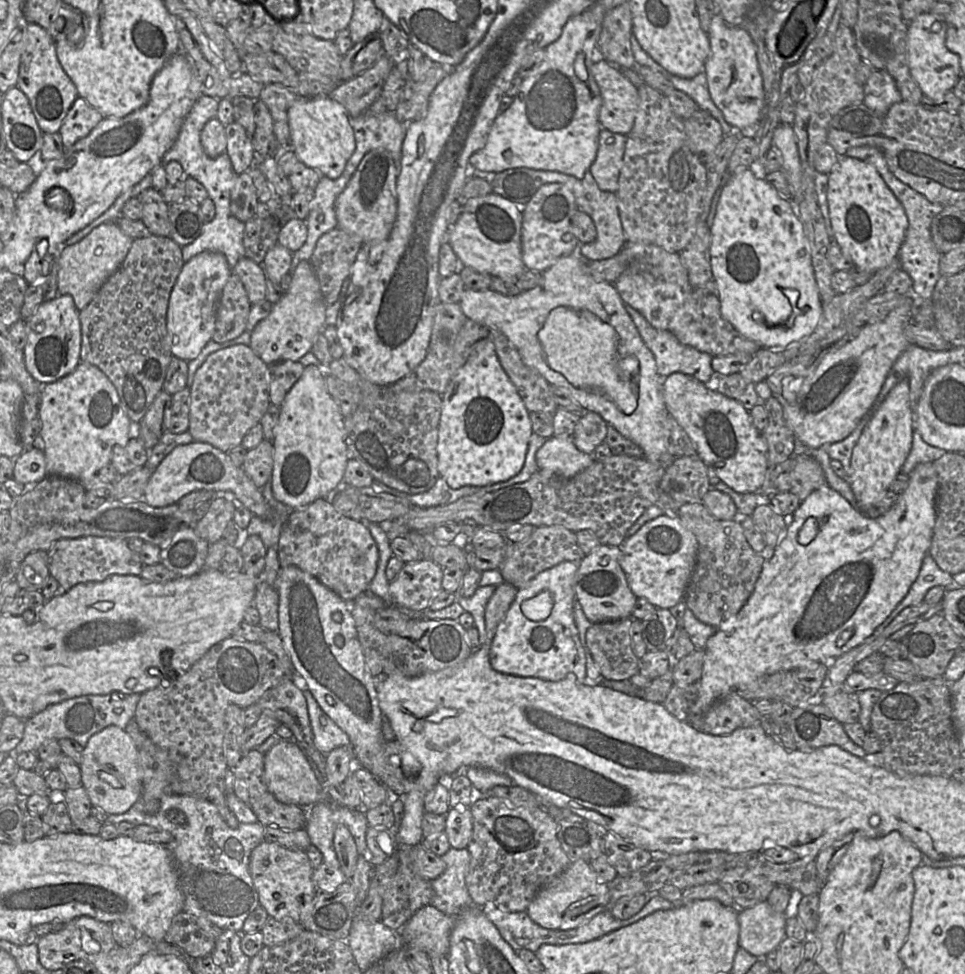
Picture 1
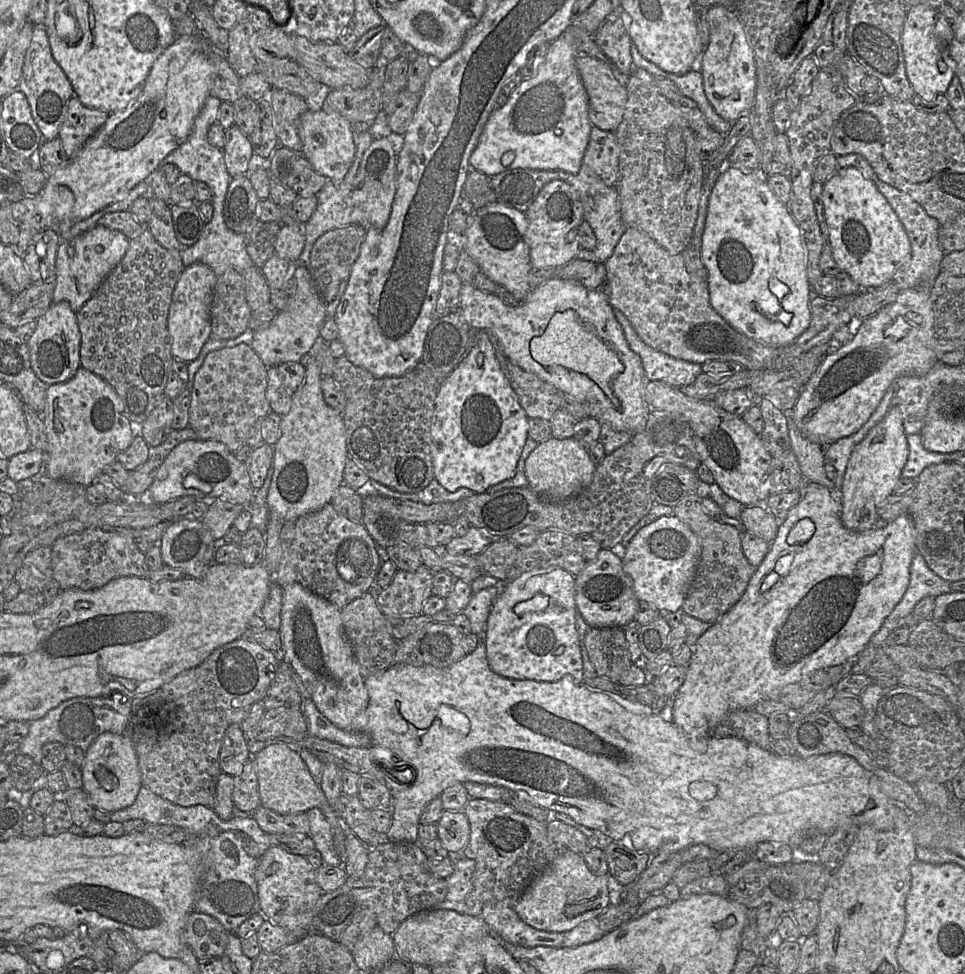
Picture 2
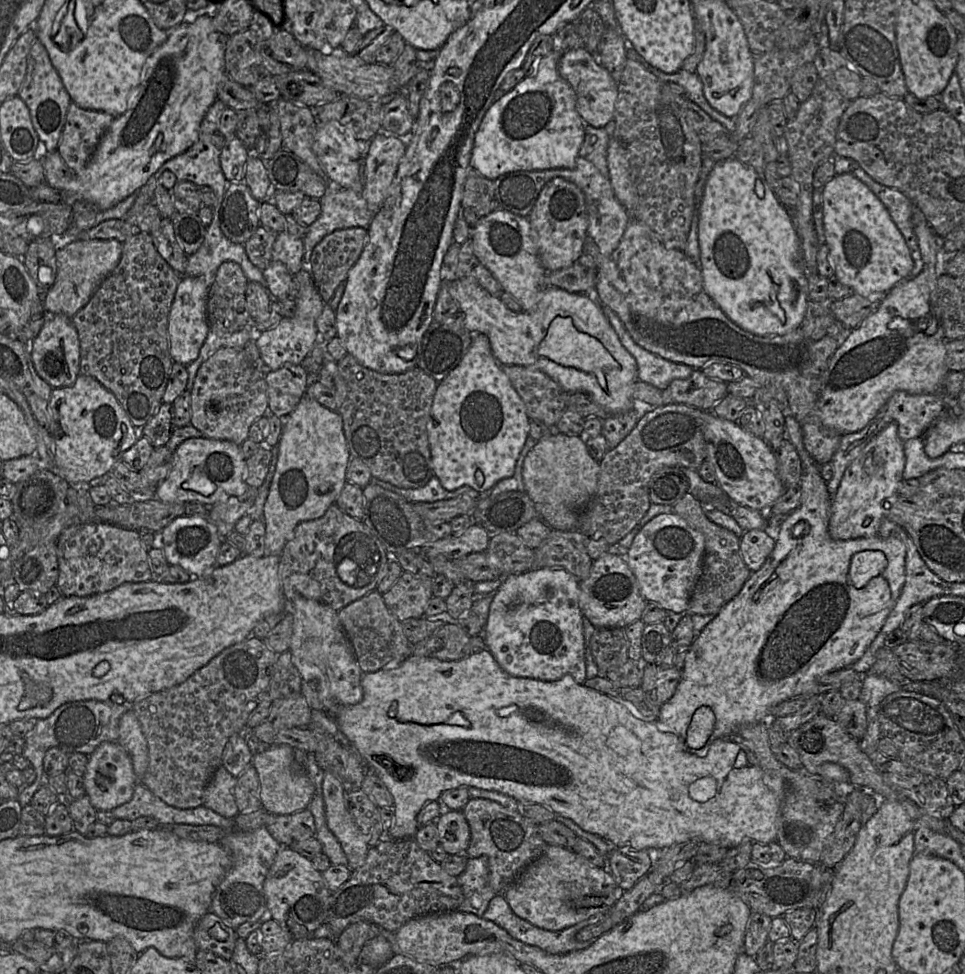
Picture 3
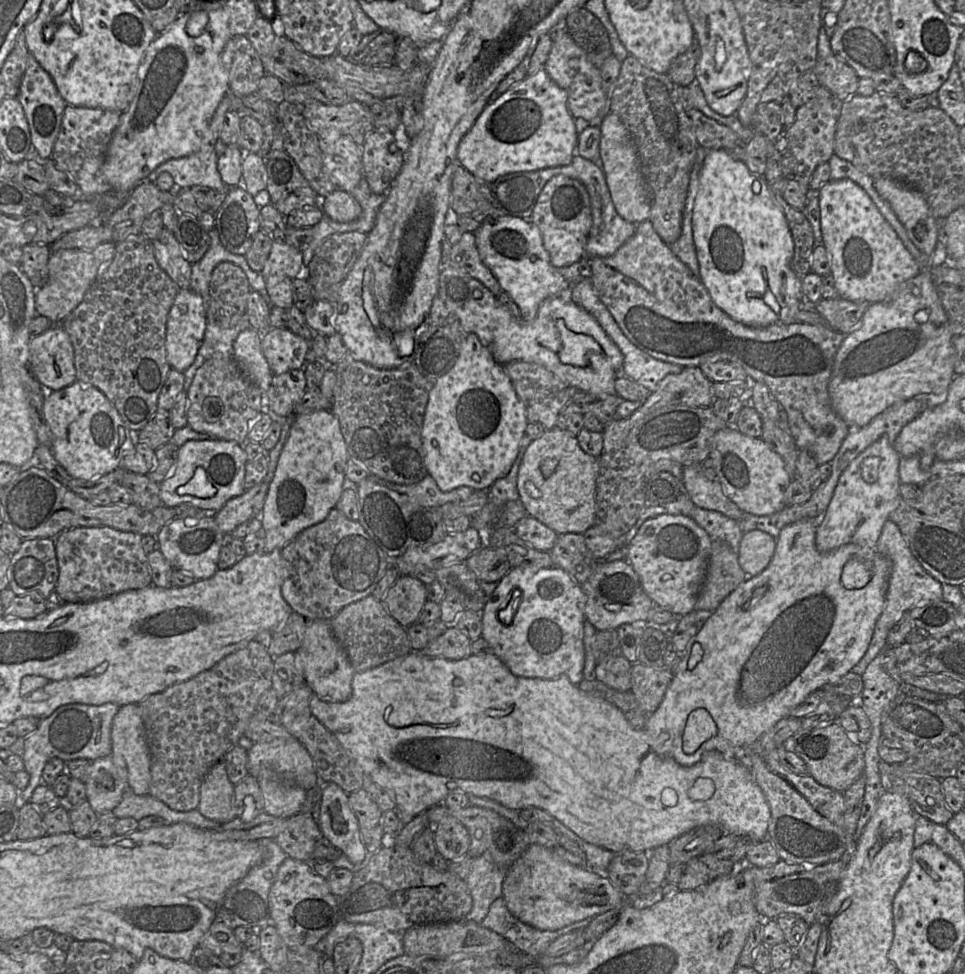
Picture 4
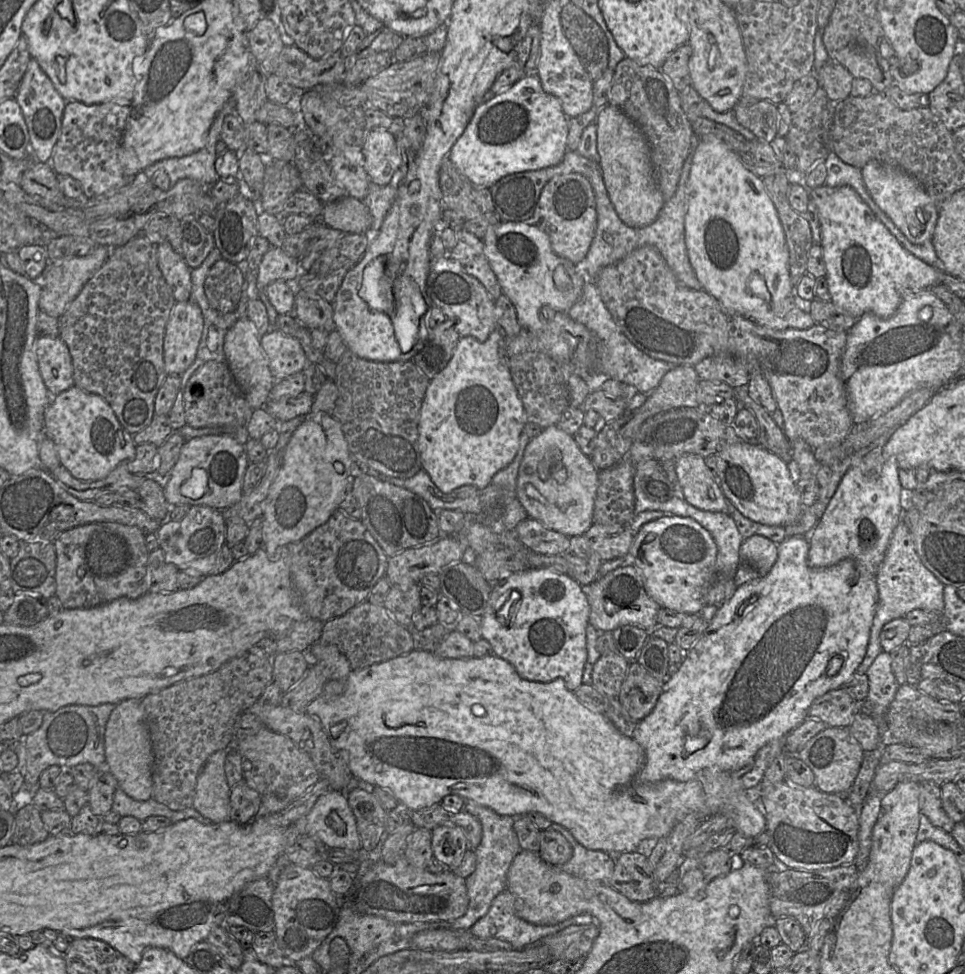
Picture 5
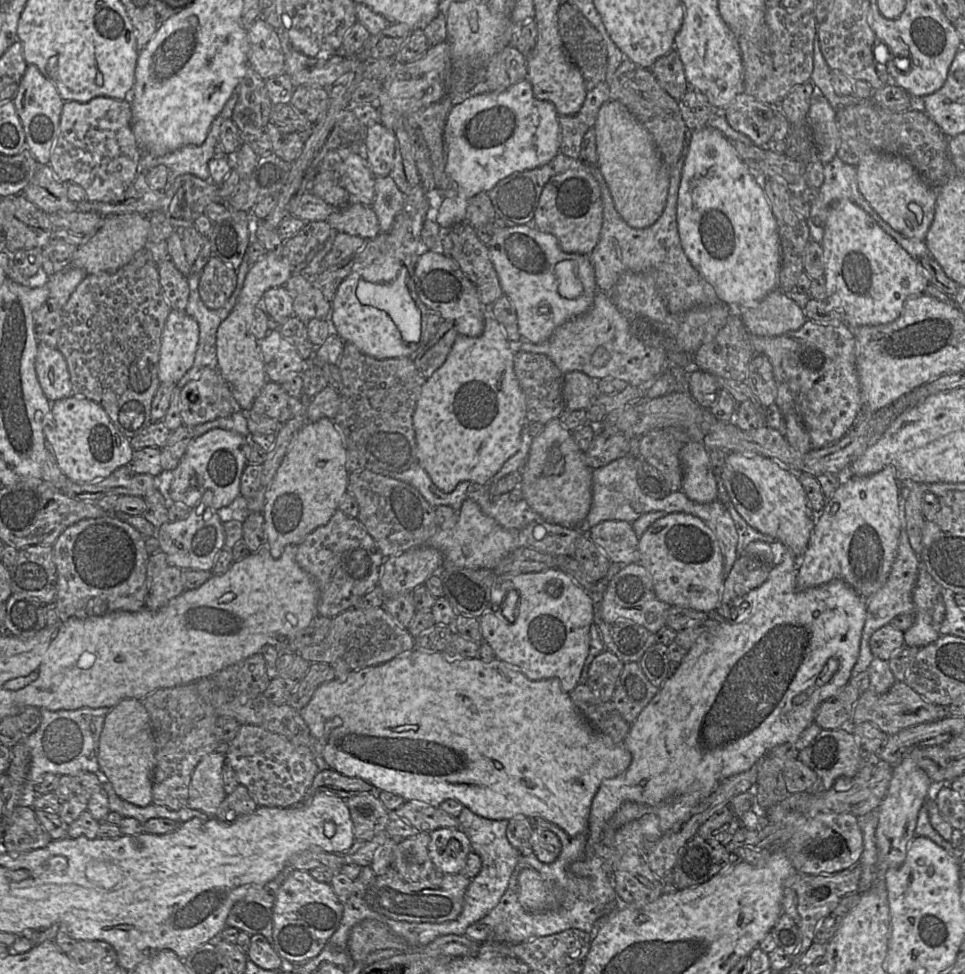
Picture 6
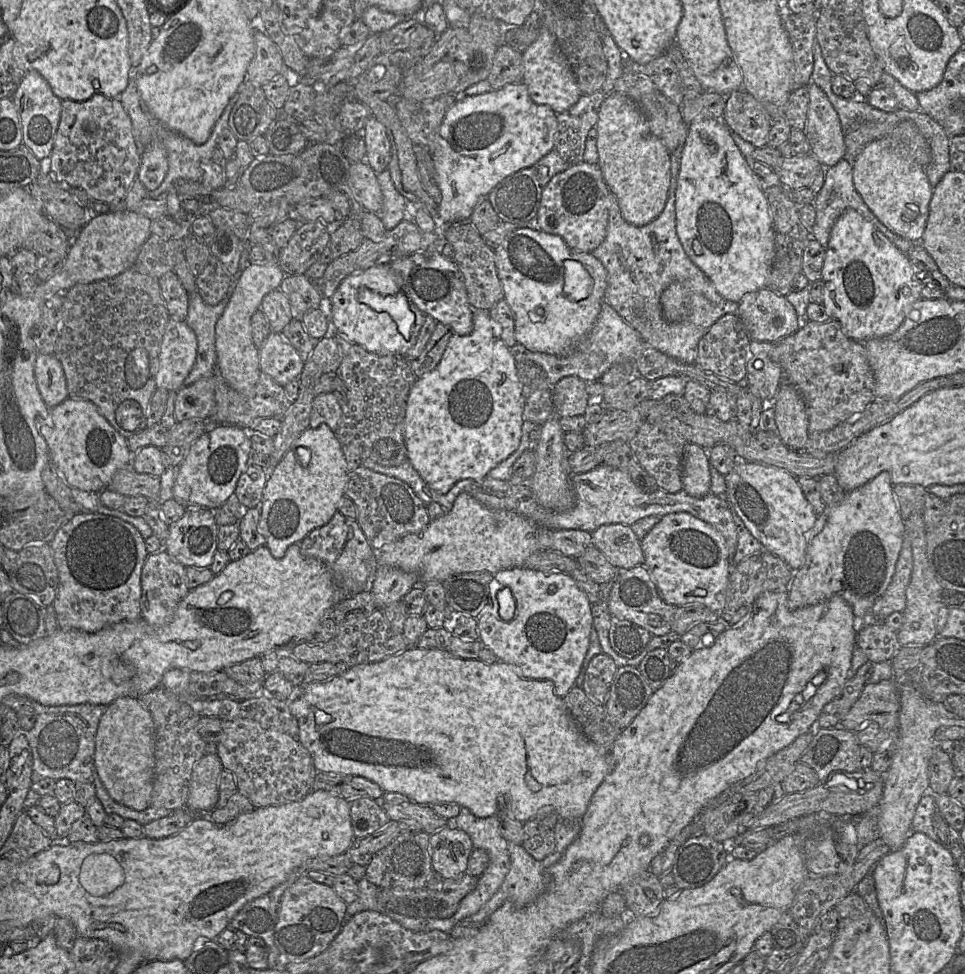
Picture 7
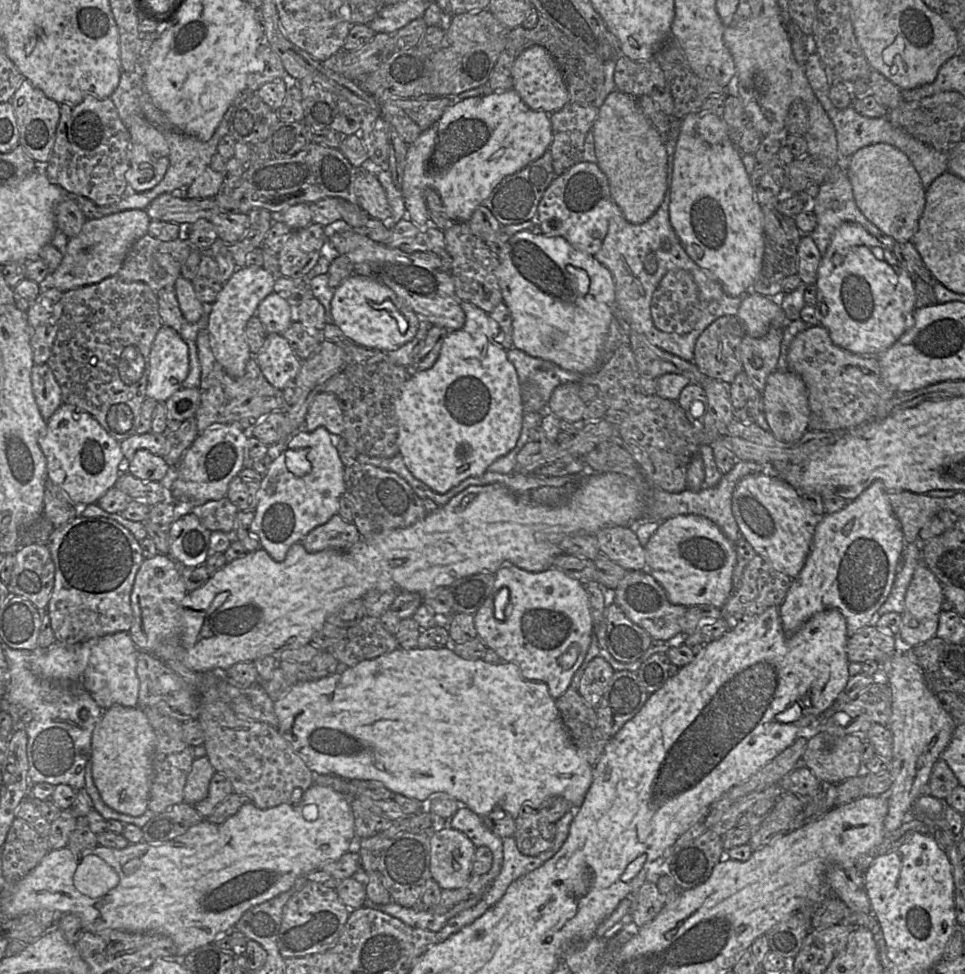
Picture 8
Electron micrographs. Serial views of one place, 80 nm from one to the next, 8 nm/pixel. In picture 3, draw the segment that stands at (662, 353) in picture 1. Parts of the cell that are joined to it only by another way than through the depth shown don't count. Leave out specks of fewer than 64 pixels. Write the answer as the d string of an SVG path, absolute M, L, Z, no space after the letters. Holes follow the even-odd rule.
M601 306L621 344L636 361L638 381L664 390L673 380L688 378L695 370L685 364L666 360L636 344L619 317L608 307Z

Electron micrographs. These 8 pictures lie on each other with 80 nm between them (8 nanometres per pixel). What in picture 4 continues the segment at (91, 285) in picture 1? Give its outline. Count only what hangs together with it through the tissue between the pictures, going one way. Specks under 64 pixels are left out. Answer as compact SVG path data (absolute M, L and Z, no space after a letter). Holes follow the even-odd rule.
M109 241L99 244L93 250L62 249L52 252L48 261L48 280L41 288L36 288L35 307L37 315L47 317L53 324L61 323L83 300L86 292L98 275L114 258L116 243Z

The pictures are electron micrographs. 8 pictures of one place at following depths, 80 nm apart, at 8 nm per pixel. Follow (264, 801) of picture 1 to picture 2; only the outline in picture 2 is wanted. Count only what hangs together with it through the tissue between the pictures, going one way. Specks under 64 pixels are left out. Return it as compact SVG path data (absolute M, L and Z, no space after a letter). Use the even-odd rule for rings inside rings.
M260 805L253 812L253 817L260 828L268 834L304 834L310 836L310 823L306 812L282 815Z

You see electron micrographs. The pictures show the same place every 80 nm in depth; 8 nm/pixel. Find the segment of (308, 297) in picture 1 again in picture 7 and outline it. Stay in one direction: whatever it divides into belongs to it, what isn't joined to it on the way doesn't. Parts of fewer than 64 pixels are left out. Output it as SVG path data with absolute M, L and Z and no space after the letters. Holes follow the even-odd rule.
M272 331L259 348L261 372L281 386L299 378L304 363L296 349L281 333Z

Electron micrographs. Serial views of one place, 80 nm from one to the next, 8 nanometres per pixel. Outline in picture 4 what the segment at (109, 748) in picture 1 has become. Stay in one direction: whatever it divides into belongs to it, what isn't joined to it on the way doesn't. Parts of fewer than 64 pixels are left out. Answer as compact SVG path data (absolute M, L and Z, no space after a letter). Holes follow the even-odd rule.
M111 755L97 758L90 762L84 785L87 802L97 814L112 811L128 788L127 770L117 767Z

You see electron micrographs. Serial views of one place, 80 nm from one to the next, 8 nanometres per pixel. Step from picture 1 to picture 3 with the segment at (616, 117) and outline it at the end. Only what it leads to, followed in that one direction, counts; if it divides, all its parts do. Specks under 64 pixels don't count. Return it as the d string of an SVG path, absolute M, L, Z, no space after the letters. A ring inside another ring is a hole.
M584 48L565 51L558 64L558 72L576 94L576 109L586 125L604 128L615 135L614 111L618 96L618 82Z

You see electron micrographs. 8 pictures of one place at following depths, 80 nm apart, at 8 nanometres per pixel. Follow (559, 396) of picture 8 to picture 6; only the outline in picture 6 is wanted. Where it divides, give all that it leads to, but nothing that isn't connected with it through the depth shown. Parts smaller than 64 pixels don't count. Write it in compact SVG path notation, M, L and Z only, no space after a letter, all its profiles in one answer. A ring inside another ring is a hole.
M572 371L563 376L563 398L565 409L586 410L598 395L597 380L583 372Z

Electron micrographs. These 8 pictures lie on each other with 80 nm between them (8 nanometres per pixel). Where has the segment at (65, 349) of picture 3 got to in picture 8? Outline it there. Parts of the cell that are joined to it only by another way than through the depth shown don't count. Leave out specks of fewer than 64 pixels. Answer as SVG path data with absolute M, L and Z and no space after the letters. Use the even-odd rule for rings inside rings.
M46 363L33 364L31 384L40 414L47 421L62 404L61 388Z

